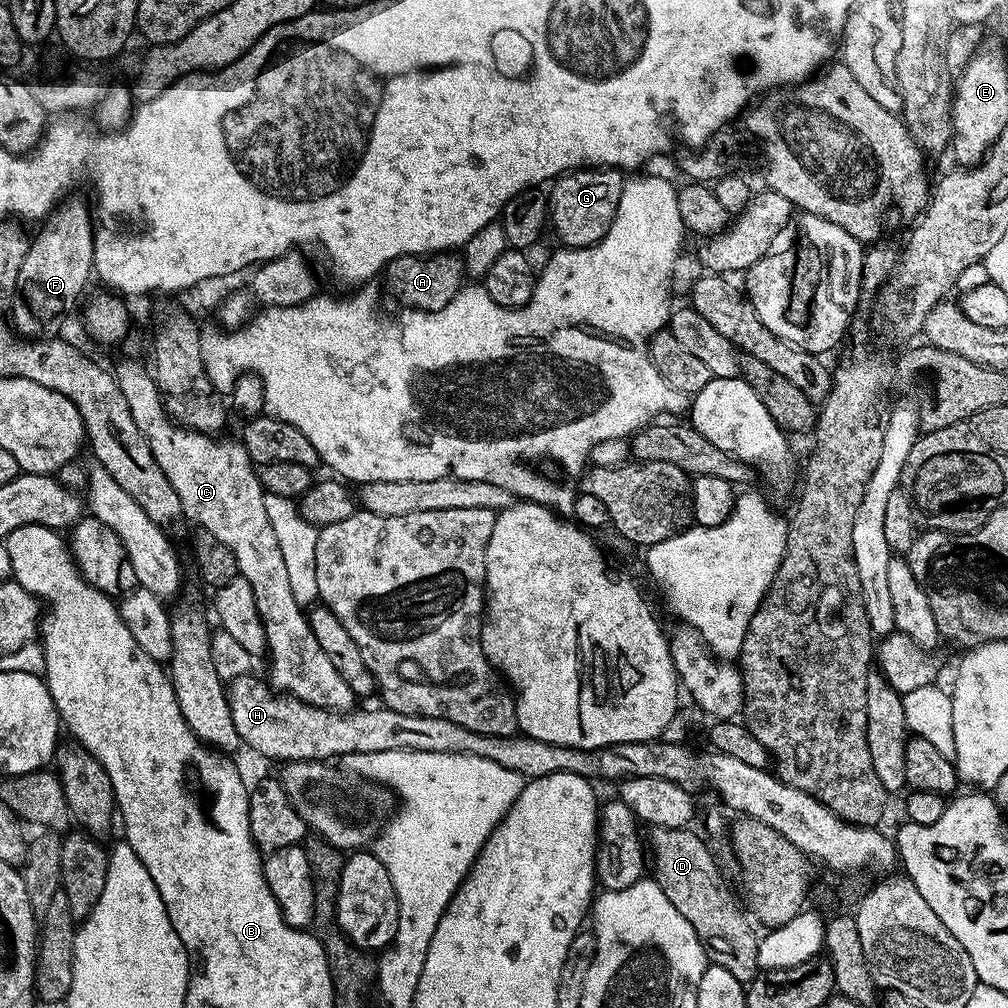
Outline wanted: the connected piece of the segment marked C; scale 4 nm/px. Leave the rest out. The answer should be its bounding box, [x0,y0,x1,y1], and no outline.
[115,360,358,712]

